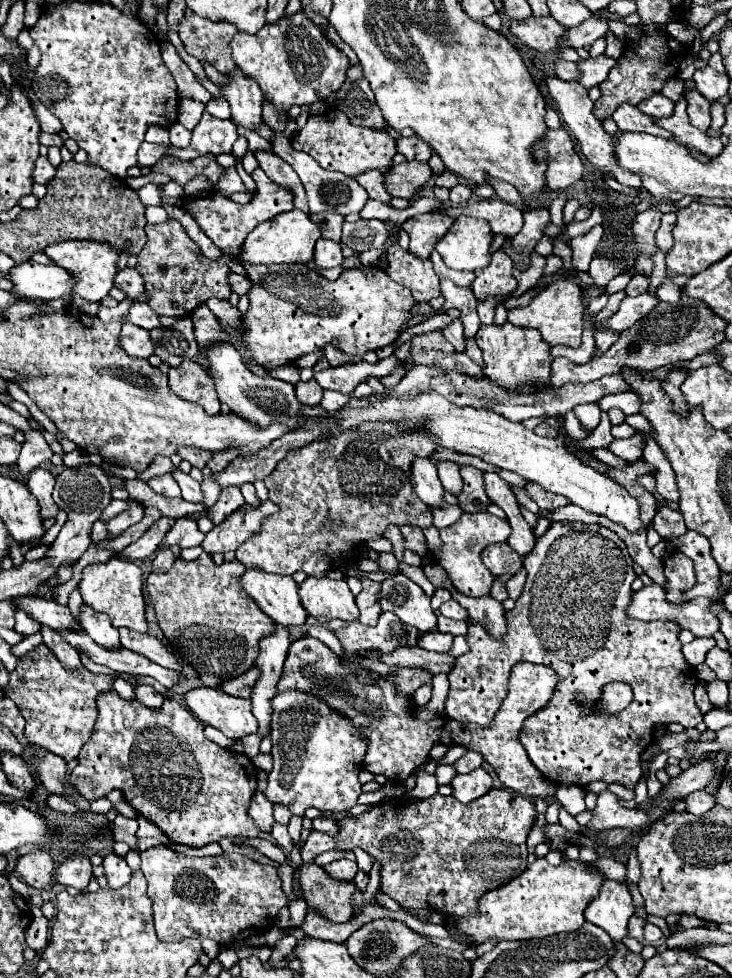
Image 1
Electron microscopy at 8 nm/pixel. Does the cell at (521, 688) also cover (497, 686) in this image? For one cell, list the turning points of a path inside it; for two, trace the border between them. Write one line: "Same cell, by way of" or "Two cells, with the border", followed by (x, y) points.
Two cells, with the border (497, 714), (499, 708), (501, 707), (501, 704), (506, 700), (508, 694), (510, 675), (512, 675), (513, 673), (512, 669), (519, 662), (530, 662)

